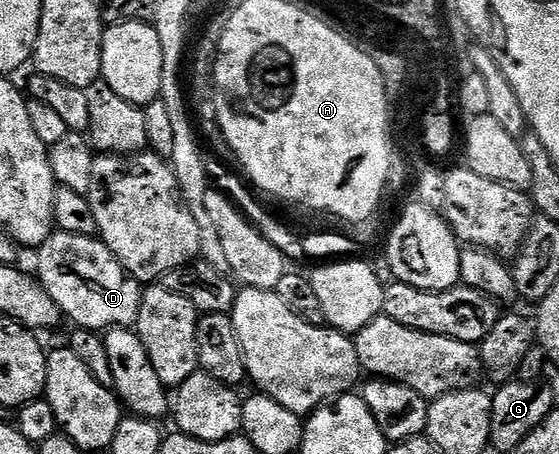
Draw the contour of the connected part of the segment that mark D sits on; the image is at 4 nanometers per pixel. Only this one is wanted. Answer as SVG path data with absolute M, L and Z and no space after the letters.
M55 231L36 250L37 271L35 277L40 281L51 297L61 308L62 314L74 322L74 326L94 331L108 331L118 327L136 326L139 307L141 306L142 282L135 280L111 255L111 251L96 236L84 237L83 235L67 235Z

